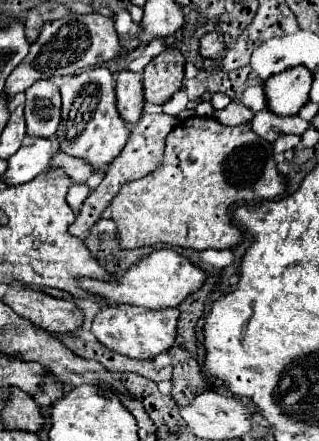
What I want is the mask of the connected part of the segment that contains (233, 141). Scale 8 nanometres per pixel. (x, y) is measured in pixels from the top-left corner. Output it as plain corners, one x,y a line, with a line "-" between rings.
188,117
180,121
166,137
166,161
162,169
122,185
114,201
110,203
110,219
116,223
118,241
122,249
136,249
144,245
164,243
184,249
230,249
242,233
230,223
228,207
238,201
274,199
284,191
284,179
280,177
272,159
268,143
258,137
250,125
226,127
214,117

